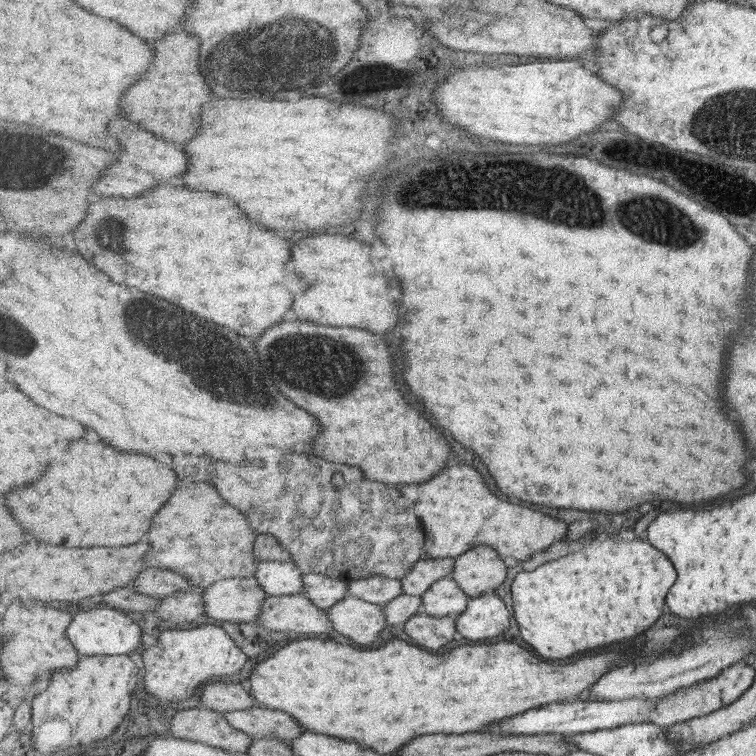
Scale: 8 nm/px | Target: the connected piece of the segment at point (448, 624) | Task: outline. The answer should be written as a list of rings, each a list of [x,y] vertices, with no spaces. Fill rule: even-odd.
[[[420,612],[404,624],[404,632],[419,646],[436,651],[455,640],[456,618],[435,617]]]

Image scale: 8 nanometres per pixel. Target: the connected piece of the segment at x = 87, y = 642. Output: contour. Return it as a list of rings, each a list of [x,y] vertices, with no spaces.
[[[94,608],[88,611],[79,610],[67,630],[68,637],[81,655],[117,656],[131,654],[141,648],[143,628],[141,622],[135,622],[123,610],[111,608]]]

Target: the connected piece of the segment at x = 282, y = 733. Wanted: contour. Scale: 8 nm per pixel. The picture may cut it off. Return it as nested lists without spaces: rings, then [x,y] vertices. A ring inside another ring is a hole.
[[[263,706],[229,712],[226,718],[233,727],[255,739],[274,736],[285,742],[293,742],[307,731],[293,716]]]

